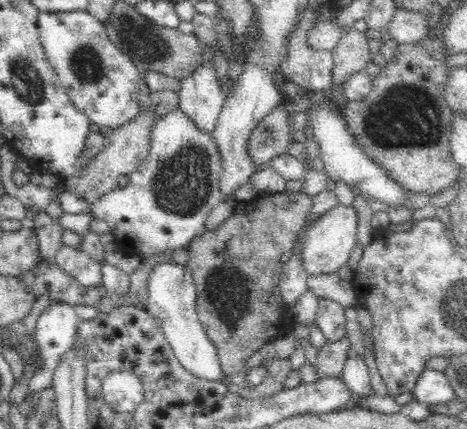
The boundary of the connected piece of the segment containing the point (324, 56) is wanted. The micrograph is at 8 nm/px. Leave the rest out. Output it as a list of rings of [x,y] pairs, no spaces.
[[[303,24],[288,42],[288,60],[282,64],[286,81],[297,84],[301,91],[320,92],[332,90],[334,82],[332,51],[314,50],[305,43],[308,25]]]

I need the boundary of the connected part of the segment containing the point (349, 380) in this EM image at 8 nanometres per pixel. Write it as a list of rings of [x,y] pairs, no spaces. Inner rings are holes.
[[[348,347],[345,350],[345,361],[340,377],[353,394],[353,399],[361,394],[367,395],[372,391],[364,358],[360,352],[356,352],[352,347]]]

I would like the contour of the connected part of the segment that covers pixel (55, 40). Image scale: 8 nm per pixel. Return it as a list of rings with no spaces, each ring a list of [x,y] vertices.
[[[81,9],[71,12],[38,11],[37,26],[43,51],[47,61],[58,75],[61,86],[66,90],[73,104],[86,113],[92,123],[99,127],[115,129],[138,114],[139,86],[137,81],[140,78],[140,72],[133,60],[130,60],[130,57],[110,39],[104,23],[91,16],[86,9]]]

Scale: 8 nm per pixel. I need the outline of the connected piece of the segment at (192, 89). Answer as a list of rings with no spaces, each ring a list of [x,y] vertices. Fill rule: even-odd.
[[[210,64],[198,66],[194,74],[180,80],[179,110],[203,134],[212,134],[227,97]]]

